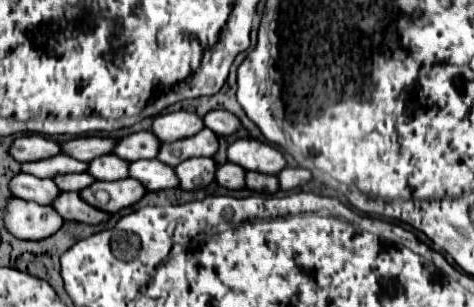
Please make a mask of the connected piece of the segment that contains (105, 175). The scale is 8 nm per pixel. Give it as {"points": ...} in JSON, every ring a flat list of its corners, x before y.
{"points":[[103,154,89,162,87,172,95,180,121,180,127,178,127,162,115,154]]}

